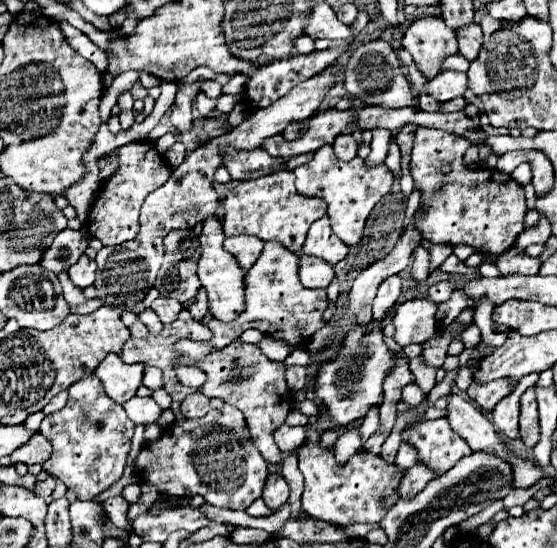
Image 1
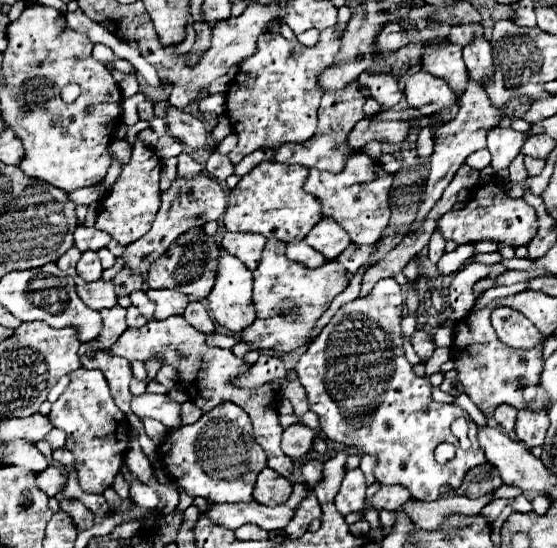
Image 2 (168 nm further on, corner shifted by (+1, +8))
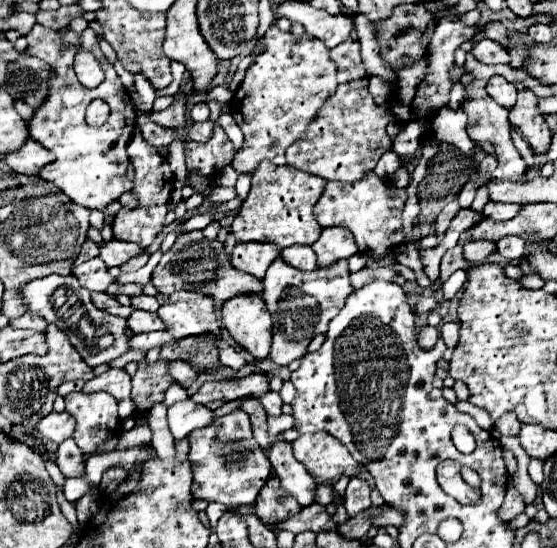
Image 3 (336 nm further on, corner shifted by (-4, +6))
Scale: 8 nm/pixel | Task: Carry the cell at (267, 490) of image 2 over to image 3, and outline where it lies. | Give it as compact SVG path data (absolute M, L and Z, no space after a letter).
M277 476L267 480L255 502L255 516L267 526L275 526L275 522L283 522L291 518L291 514L299 514L299 510L299 502L283 490Z

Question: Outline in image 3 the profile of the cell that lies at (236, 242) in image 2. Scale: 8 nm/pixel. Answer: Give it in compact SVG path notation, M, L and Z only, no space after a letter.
M241 242L233 248L231 266L255 278L263 278L271 262L279 256L279 248L263 242Z

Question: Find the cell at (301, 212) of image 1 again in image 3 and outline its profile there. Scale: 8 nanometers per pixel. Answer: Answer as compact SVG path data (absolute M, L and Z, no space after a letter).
M261 162L251 178L251 192L231 224L231 232L237 242L271 242L279 246L279 250L293 244L309 246L321 234L321 226L313 216L313 206L321 198L323 190L325 180L319 176L311 176L291 166Z

